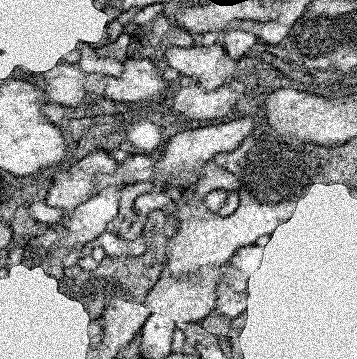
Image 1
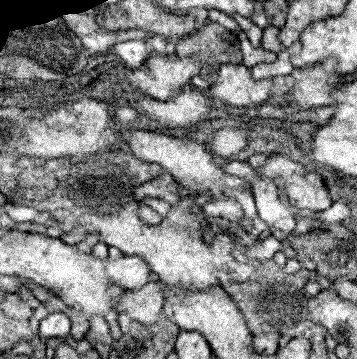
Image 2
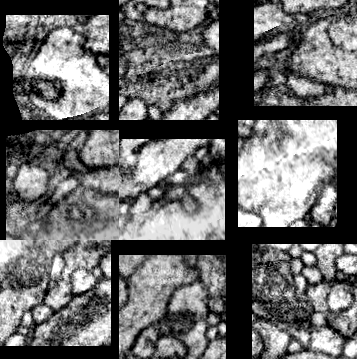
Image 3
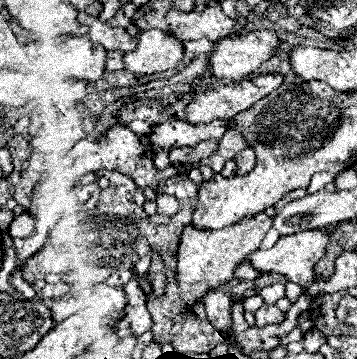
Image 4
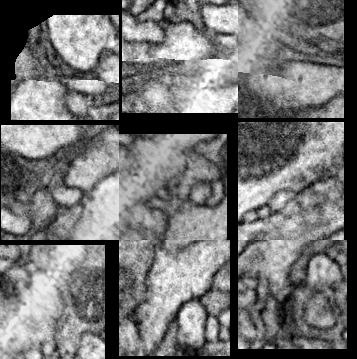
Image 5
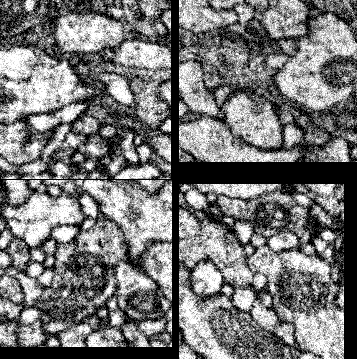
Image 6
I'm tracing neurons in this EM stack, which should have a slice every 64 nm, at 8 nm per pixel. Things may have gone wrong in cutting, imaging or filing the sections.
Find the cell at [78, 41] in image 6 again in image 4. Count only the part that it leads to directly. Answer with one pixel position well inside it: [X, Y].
[210, 24]

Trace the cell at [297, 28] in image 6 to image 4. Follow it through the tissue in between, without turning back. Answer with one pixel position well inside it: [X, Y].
[77, 58]

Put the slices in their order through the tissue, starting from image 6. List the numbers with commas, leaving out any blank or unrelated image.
6, 3, 2, 1, 5, 4

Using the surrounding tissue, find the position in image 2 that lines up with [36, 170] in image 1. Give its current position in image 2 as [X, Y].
[338, 171]

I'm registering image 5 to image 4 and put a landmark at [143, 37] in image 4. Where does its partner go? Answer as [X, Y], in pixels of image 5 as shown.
[176, 30]

